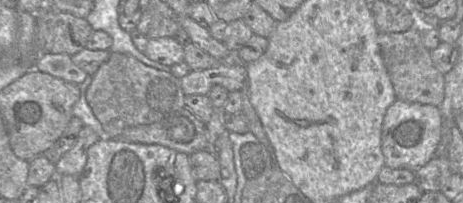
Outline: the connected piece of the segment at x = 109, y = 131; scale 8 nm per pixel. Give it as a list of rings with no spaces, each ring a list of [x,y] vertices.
[[[111,53],[92,76],[87,102],[108,138],[118,138],[128,128],[159,122],[185,107],[180,79],[171,72],[149,67],[128,53]]]

